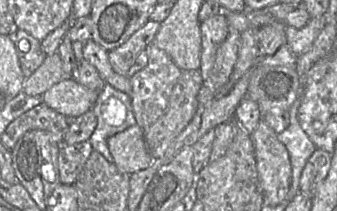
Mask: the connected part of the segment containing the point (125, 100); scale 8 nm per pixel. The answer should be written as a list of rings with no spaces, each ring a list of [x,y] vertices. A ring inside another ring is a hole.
[[[106,84],[99,91],[93,110],[98,118],[98,124],[89,142],[94,151],[112,161],[108,148],[109,138],[135,124],[131,98],[127,93]]]

